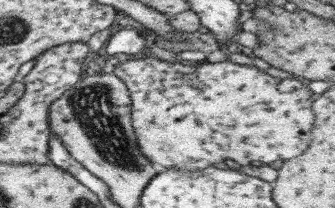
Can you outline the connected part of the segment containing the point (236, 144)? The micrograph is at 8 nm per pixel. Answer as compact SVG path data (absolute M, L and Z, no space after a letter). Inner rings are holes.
M153 55L136 56L128 59L125 62L118 63L112 72L117 79L121 80L127 88L130 99L130 122L135 132L135 140L137 146L143 153L147 161L154 165L159 170L176 169L176 171L193 171L193 169L203 169L209 167L213 163L219 163L225 159L231 159L239 165L249 165L251 161L257 163L273 163L273 161L283 161L283 159L291 159L297 157L309 141L309 131L312 131L311 121L313 121L313 113L311 113L311 104L315 95L309 91L307 86L302 84L301 80L294 80L293 78L280 79L270 76L257 69L255 66L239 65L230 62L223 57L219 62L209 61L201 65L182 65L179 62L160 61Z

